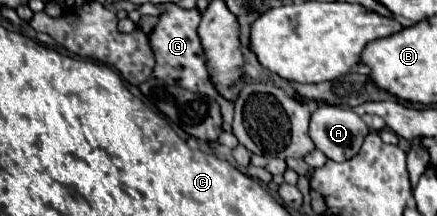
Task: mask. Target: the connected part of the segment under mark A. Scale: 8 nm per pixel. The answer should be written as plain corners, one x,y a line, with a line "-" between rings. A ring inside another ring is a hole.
319,106
311,114
309,136
329,160
345,162
353,158
367,134
367,124
349,108

